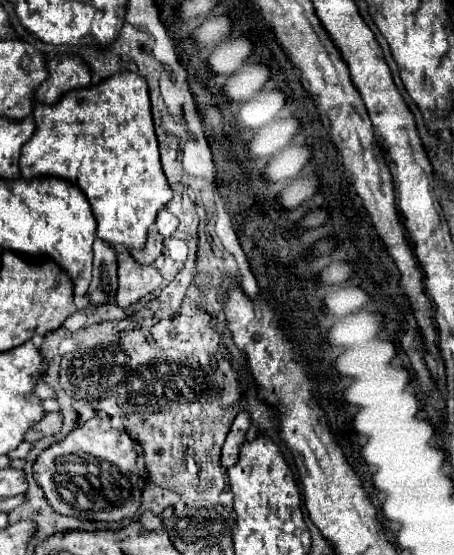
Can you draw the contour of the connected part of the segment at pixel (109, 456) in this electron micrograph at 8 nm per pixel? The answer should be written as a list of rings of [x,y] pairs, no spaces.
[[[108,416],[80,424],[62,442],[44,450],[34,462],[34,476],[44,488],[50,506],[64,516],[118,522],[132,518],[140,508],[142,476],[134,440],[114,428]]]

